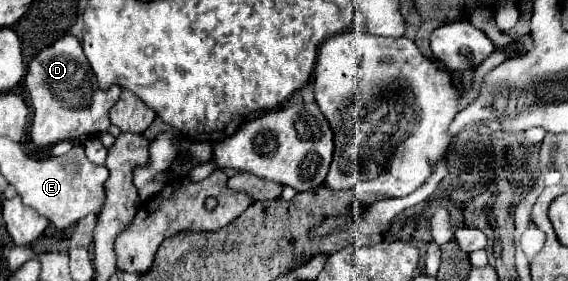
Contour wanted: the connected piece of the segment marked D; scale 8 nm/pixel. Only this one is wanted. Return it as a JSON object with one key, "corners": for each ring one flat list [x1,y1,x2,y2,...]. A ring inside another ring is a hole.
{"corners":[[75,35,61,37,33,57,27,67,25,87,33,105,33,125,29,135,37,149,49,149,61,141,105,133,111,125,109,109,121,95,121,87,115,85,107,91,99,89,95,73,87,63,83,47]]}

